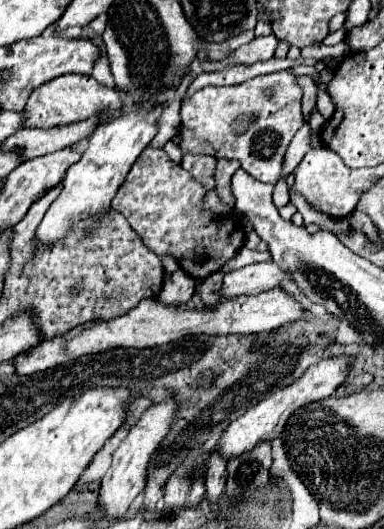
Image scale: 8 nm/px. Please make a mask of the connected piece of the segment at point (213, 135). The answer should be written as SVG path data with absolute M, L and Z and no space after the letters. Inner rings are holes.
M286 69L280 73L272 73L272 75L260 75L254 77L250 81L238 83L238 85L228 85L228 87L204 87L200 91L196 91L194 95L186 97L182 101L182 111L180 111L180 149L182 153L194 153L194 155L210 155L216 159L238 159L242 169L252 175L254 179L262 181L262 183L276 183L282 171L282 161L284 161L284 153L286 147L292 139L292 135L298 131L298 127L304 125L304 117L302 117L302 109L300 109L300 101L302 101L302 89L296 83L296 75ZM272 89L274 95L272 97L264 97L264 91ZM240 113L250 113L256 115L256 123L248 129L248 133L244 135L234 135L232 133L232 121L234 117L238 117Z

